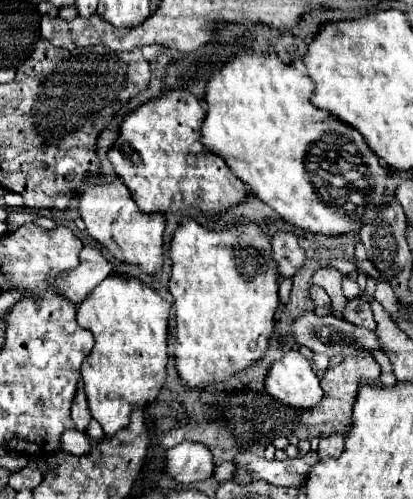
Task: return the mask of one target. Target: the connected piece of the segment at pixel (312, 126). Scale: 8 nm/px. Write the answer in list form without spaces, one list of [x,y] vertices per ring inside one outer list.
[[[243,52],[221,66],[207,84],[207,118],[201,128],[201,144],[211,154],[221,156],[233,174],[287,224],[329,238],[357,234],[365,224],[379,218],[385,206],[385,176],[389,172],[357,130],[309,102],[313,90],[313,80],[295,66],[283,64],[277,54]]]

